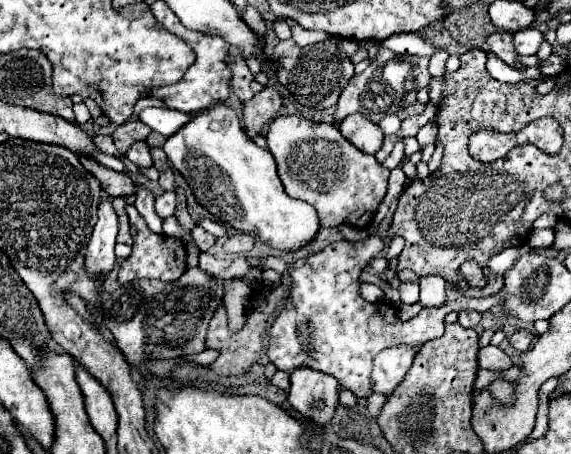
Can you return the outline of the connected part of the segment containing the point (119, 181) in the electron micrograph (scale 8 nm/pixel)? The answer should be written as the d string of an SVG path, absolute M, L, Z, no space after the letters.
M80 156L80 162L82 162L82 166L84 166L94 178L100 180L100 184L102 184L102 188L104 188L104 192L106 192L108 196L116 198L116 196L130 196L130 194L134 194L134 182L132 182L130 176L120 174L120 172L114 172L114 170L98 164L98 162L96 162L94 158L90 158L90 156Z

